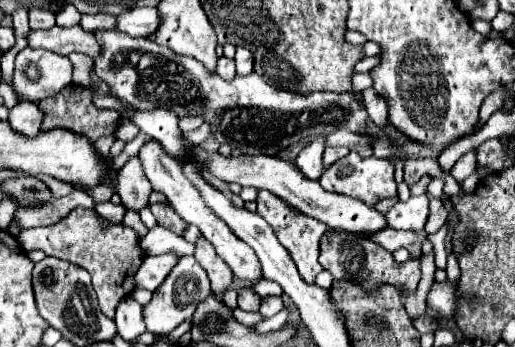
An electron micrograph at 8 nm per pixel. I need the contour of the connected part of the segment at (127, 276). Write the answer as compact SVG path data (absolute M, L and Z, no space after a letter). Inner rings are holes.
M75 207L67 217L57 221L49 227L35 227L21 231L17 235L17 241L23 249L33 251L39 249L45 255L65 259L69 263L75 263L89 271L93 279L93 289L99 299L101 311L113 319L115 309L119 301L133 293L135 289L135 269L139 267L139 261L145 257L141 249L141 237L135 229L123 225L123 223L109 223L107 229L101 227L101 217L95 213L95 209L83 209Z

